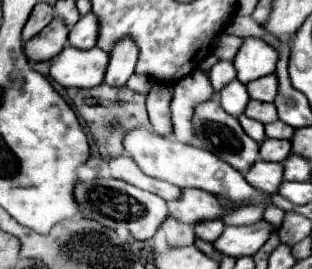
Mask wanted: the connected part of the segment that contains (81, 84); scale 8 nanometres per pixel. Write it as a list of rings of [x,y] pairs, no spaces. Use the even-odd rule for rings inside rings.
[[[65,47],[51,61],[51,77],[63,87],[91,89],[103,83],[103,75],[109,63],[109,55],[101,49],[73,49]]]

